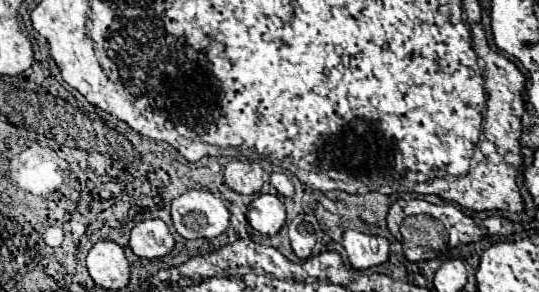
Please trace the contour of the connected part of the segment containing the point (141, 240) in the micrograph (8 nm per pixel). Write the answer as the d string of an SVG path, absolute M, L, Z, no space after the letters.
M144 220L132 228L128 246L140 258L160 258L170 254L174 238L162 220Z

